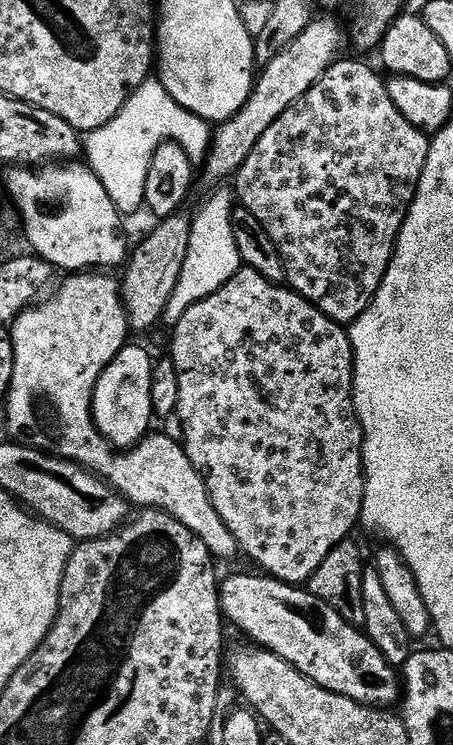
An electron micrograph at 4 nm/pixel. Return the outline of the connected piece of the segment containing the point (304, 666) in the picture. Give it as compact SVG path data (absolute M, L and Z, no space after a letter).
M267 574L256 576L228 576L219 581L220 610L225 621L232 624L240 632L249 636L253 645L265 648L267 652L278 654L294 670L306 674L318 686L330 690L334 694L342 694L359 704L366 704L369 708L387 709L401 699L402 680L397 669L382 658L382 654L370 638L355 623L343 620L333 608L326 606L319 598L309 592L307 587L287 584L276 580Z

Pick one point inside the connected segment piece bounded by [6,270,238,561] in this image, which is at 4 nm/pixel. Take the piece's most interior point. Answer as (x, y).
(62, 346)

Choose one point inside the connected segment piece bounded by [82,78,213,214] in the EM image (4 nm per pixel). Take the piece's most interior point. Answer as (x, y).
(119, 153)

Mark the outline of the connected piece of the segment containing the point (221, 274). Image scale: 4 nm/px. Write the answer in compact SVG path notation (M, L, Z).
M231 191L216 192L192 216L192 229L190 230L190 250L186 250L186 262L182 265L182 278L178 278L178 286L174 286L174 294L170 294L168 305L164 311L163 323L174 326L202 298L210 298L234 274L239 272L242 265L238 246L234 246L234 232L232 230L232 209L234 196Z

